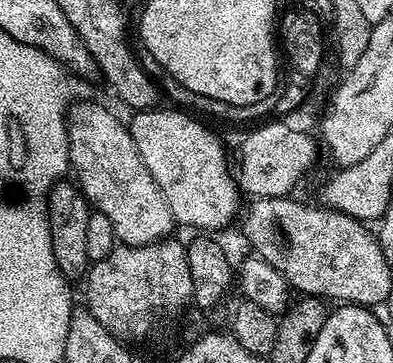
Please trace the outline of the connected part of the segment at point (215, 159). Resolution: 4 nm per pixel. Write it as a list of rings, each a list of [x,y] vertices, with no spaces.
[[[165,106],[146,108],[135,113],[130,120],[134,146],[138,146],[138,154],[142,154],[142,162],[146,162],[146,170],[154,178],[154,182],[162,190],[166,198],[166,206],[170,206],[170,214],[177,225],[189,224],[192,230],[216,230],[224,228],[232,219],[237,219],[241,211],[242,193],[237,185],[235,175],[230,171],[230,160],[224,153],[224,144],[204,124],[199,124],[195,115],[184,112],[171,112]]]

